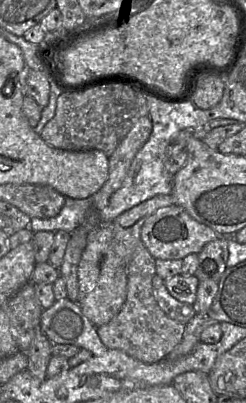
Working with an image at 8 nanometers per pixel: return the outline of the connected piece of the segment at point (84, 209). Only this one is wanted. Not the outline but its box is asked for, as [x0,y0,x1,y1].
[29,196,92,233]

